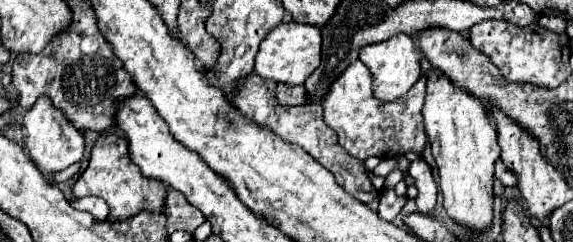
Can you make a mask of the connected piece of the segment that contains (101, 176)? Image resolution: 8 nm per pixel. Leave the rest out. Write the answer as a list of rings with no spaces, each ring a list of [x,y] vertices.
[[[99,135],[93,149],[87,169],[79,175],[77,183],[73,185],[73,197],[85,197],[95,195],[105,199],[105,203],[111,209],[109,221],[125,221],[141,211],[161,213],[161,201],[165,201],[165,185],[157,179],[145,177],[137,165],[131,163],[127,153],[127,139],[121,135]]]

